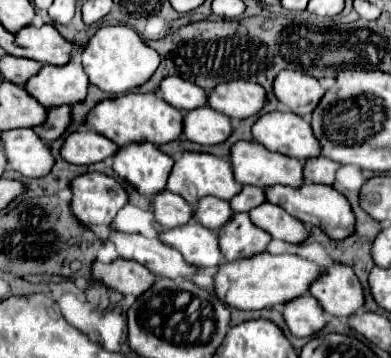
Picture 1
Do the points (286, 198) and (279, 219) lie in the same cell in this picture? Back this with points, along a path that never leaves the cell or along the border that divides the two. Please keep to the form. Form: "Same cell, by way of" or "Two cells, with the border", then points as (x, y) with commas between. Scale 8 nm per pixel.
Two cells, with the border (266, 201), (280, 206), (291, 214), (293, 218), (304, 222), (310, 228)

